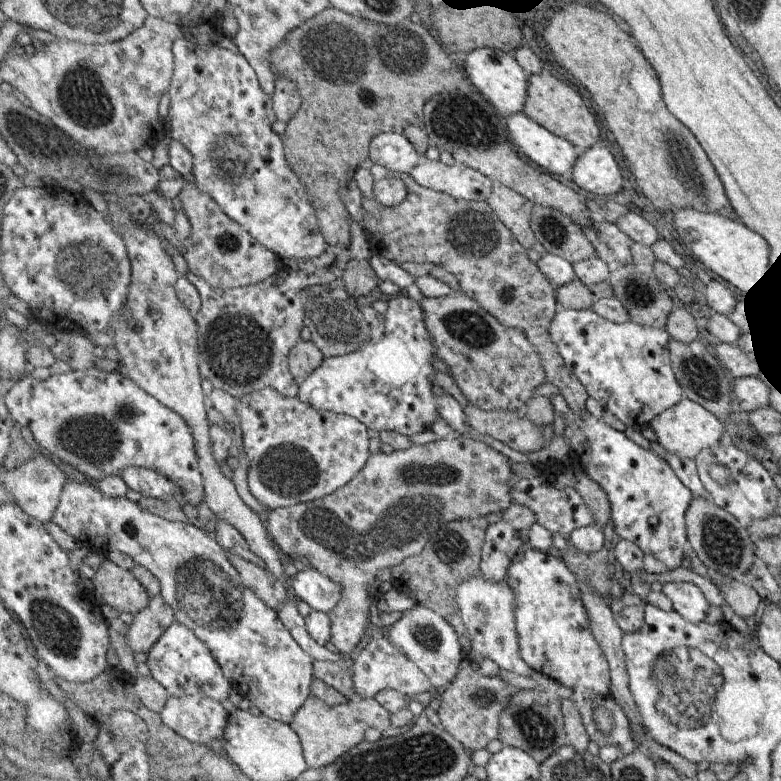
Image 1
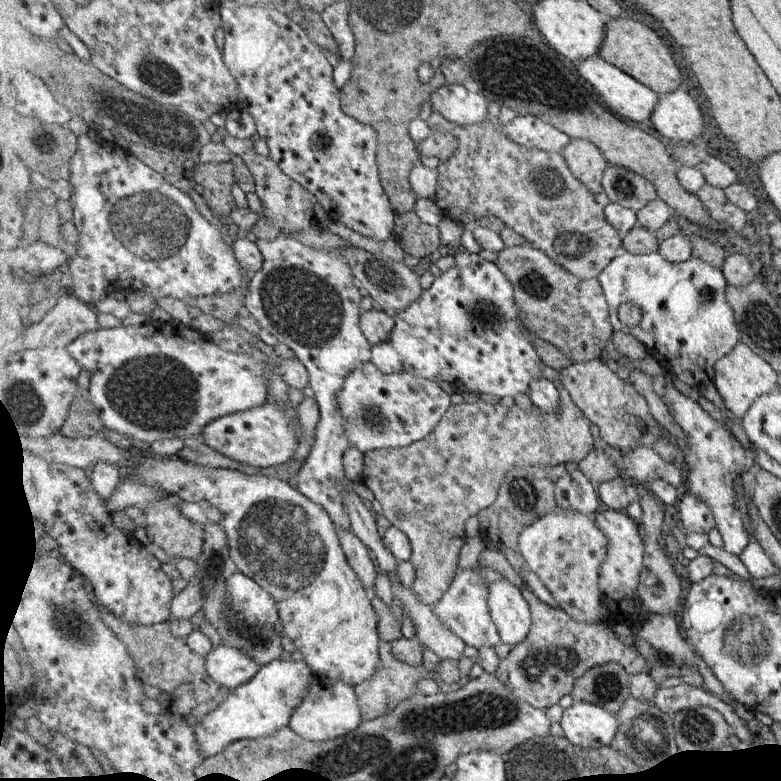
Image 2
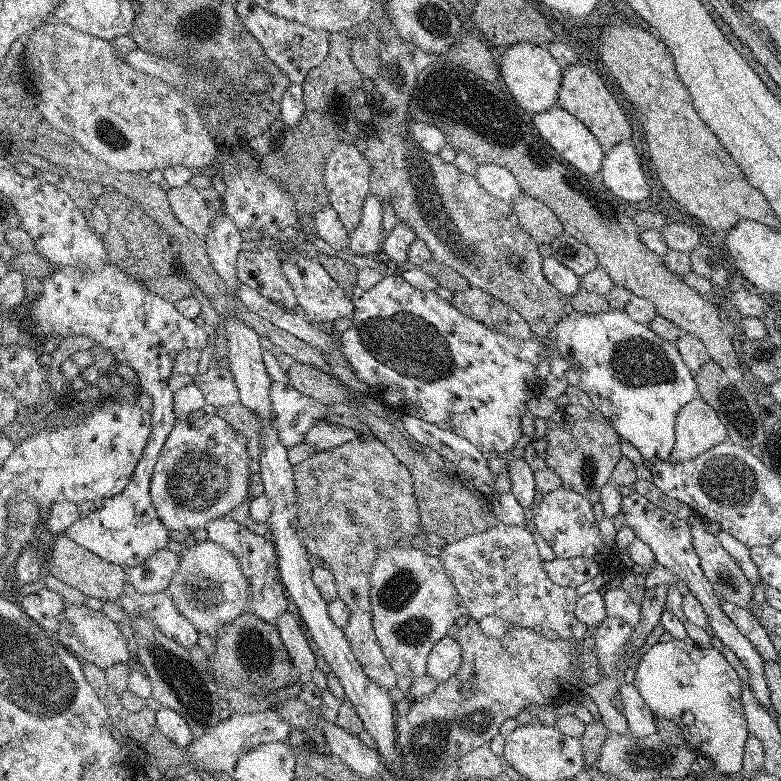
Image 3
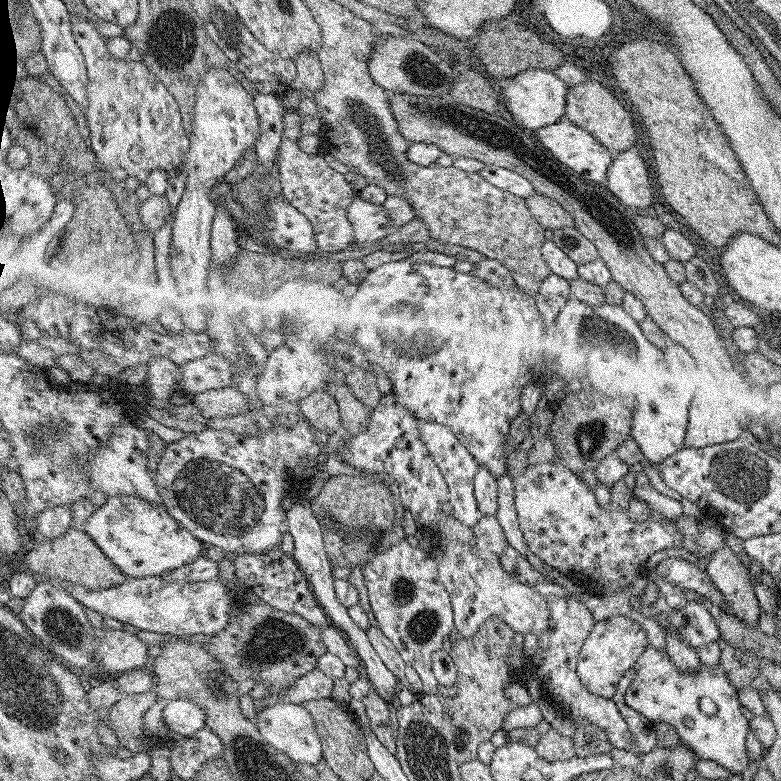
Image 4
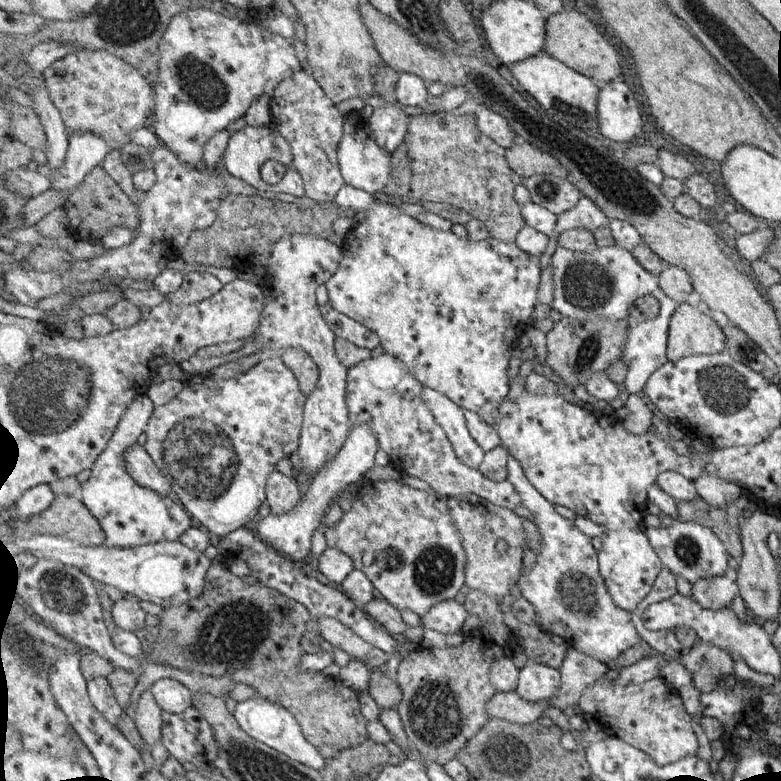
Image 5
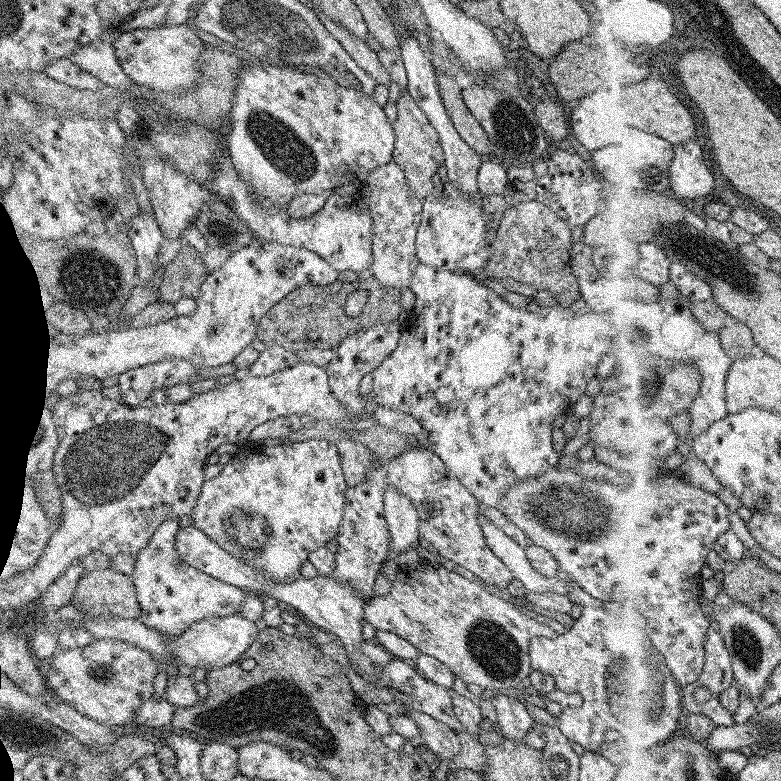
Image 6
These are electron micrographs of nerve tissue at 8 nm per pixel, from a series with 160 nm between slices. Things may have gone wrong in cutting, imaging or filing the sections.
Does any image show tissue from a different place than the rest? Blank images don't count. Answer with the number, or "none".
none

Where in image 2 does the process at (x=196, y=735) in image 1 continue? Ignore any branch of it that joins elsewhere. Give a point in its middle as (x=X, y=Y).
(x=230, y=668)

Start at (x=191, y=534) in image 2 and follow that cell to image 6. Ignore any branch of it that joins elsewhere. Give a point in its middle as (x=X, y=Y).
(x=106, y=593)

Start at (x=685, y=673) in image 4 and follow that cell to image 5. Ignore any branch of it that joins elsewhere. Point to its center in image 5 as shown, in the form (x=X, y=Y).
(x=723, y=627)

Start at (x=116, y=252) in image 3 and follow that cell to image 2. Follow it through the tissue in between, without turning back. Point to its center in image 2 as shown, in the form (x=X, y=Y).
(x=215, y=181)

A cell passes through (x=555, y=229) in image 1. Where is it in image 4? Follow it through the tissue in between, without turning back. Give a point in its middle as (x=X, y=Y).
(x=580, y=249)

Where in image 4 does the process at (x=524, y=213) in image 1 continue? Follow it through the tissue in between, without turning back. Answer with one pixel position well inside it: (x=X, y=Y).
(x=550, y=215)

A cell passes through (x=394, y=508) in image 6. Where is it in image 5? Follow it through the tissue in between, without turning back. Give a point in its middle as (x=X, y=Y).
(x=291, y=533)

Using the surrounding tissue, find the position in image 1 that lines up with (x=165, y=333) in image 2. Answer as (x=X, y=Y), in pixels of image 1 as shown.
(x=101, y=382)

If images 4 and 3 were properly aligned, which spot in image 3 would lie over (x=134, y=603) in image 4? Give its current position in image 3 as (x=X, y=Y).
(x=119, y=602)

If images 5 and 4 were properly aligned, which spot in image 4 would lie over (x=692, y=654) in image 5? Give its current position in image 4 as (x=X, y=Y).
(x=667, y=736)

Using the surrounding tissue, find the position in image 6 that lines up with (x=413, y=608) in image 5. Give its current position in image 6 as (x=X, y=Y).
(x=476, y=691)

